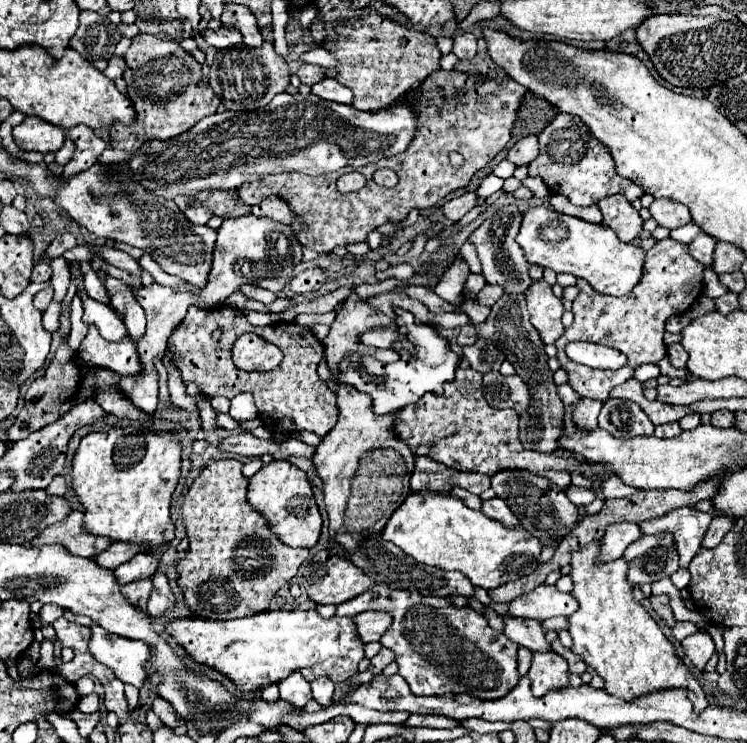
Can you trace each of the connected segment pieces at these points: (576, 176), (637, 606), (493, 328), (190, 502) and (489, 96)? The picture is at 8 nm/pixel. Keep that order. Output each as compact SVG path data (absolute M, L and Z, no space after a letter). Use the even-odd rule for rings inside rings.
M559 113L555 121L549 123L539 135L539 157L529 163L529 175L539 175L553 193L561 193L569 197L571 203L581 207L597 205L601 199L615 193L623 193L629 201L643 195L643 189L617 175L607 147L603 147L603 143L591 135L589 127L583 125L579 117L569 113Z
M599 541L589 543L581 551L575 551L571 559L571 579L573 579L573 597L579 601L579 609L569 617L569 633L573 637L573 653L579 653L581 659L597 671L597 675L605 681L605 691L609 695L635 701L637 697L661 691L661 689L683 689L689 695L689 701L693 703L693 711L701 713L709 703L707 697L697 683L697 679L683 667L681 659L675 655L675 647L669 643L669 639L663 635L659 625L651 619L651 615L643 609L639 601L633 599L631 589L633 585L627 583L627 563L623 559L611 561L611 563L595 563L595 557L599 553Z
M503 295L491 307L487 321L477 325L477 331L479 331L479 337L485 337L485 339L491 339L493 343L497 343L497 347L505 353L509 363L515 367L517 375L529 385L531 397L535 399L535 403L531 403L531 411L527 411L527 415L521 415L521 419L519 419L523 447L527 447L531 451L543 451L543 453L555 451L557 439L565 427L565 421L563 421L565 409L563 409L561 399L557 397L557 385L553 383L553 373L547 367L545 345L529 321L525 295Z
M235 459L213 461L193 481L181 505L181 521L187 529L189 551L177 563L175 569L177 569L177 585L193 617L223 621L267 611L275 593L295 577L299 565L309 555L307 549L295 549L279 543L279 539L275 539L275 535L267 527L267 521L263 521L263 515L255 513L251 505L245 503L249 481L241 475L241 467L243 463Z
M435 71L435 75L431 75L429 79L425 79L425 83L421 85L421 93L411 97L411 103L415 107L415 111L419 111L419 135L415 135L415 139L411 141L411 147L407 147L407 151L403 155L395 155L391 159L383 159L377 165L379 167L371 167L365 165L363 167L363 175L367 179L367 185L361 191L355 193L339 193L335 187L335 181L347 173L349 169L331 173L331 175L321 175L321 177L307 177L307 175L299 175L299 173L283 173L283 175L267 175L263 177L259 183L249 183L247 187L239 189L239 197L243 203L247 205L257 205L261 199L265 197L273 197L279 195L299 217L301 223L305 223L305 229L295 233L299 243L317 251L317 253L331 253L337 245L349 245L349 243L359 243L365 241L367 233L373 231L375 227L387 223L387 221L403 221L411 209L427 209L427 207L435 207L439 205L451 191L455 189L463 189L469 185L469 181L473 179L473 175L483 169L509 141L511 137L511 127L515 123L515 111L519 109L519 103L523 99L527 89L523 89L519 83L515 83L513 79L503 79L503 81L495 81L495 79L485 79L481 75L467 75L461 71ZM457 151L463 155L463 167L455 169L449 163L449 153ZM377 169L393 169L399 177L397 187L393 189L385 189L379 187L373 181L373 173Z

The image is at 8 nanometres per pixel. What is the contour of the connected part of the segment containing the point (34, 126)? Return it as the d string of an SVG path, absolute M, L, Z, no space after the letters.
M25 117L25 121L13 127L13 139L21 151L55 153L65 141L65 131L39 117Z

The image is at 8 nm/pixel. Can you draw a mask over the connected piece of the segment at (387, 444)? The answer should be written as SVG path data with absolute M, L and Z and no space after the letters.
M337 387L337 405L339 405L339 421L337 425L323 437L313 455L313 465L317 469L319 479L323 481L325 509L329 515L329 535L331 539L339 537L339 529L343 525L343 511L347 507L347 499L351 495L351 479L359 469L359 459L367 457L373 449L395 449L403 459L407 459L407 467L415 465L415 455L405 443L399 443L395 435L391 435L391 419L395 415L375 415L371 411L371 397L367 393L359 393L353 387Z

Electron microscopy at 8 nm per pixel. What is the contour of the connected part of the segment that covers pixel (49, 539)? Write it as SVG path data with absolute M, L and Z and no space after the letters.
M71 511L63 521L49 525L37 537L31 539L31 545L63 545L71 555L79 557L95 557L99 551L111 545L109 539L87 535L83 531L83 513Z

